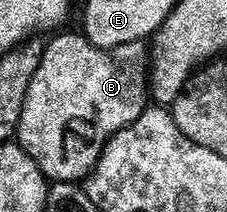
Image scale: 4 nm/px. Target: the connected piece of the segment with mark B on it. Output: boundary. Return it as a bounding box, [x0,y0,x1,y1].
[17,33,149,184]

